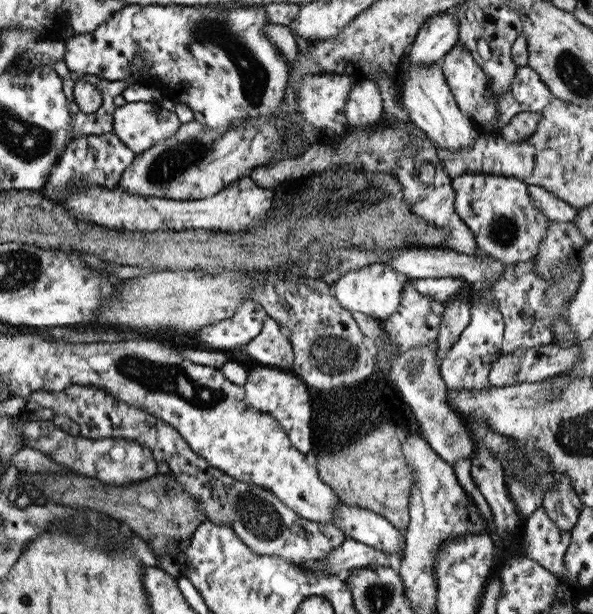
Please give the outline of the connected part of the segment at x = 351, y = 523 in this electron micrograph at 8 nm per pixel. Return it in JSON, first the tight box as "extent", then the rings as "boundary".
{"extent":[334,503,404,569],"boundary":[[[341,503],[336,510],[336,521],[334,524],[339,530],[344,532],[347,539],[358,540],[376,548],[377,550],[386,552],[392,558],[391,567],[396,569],[404,555],[404,533],[403,530],[395,527],[384,516],[375,514],[369,509],[356,507]]]}

